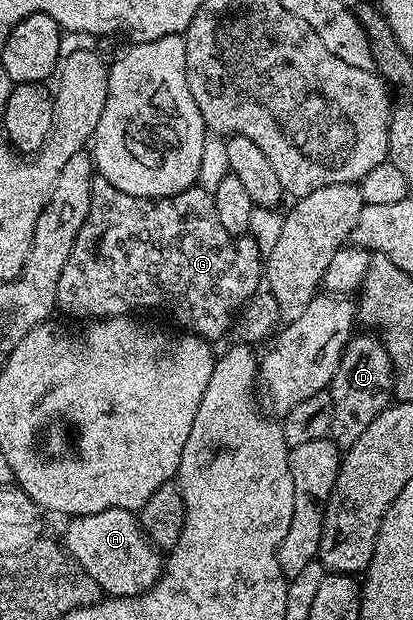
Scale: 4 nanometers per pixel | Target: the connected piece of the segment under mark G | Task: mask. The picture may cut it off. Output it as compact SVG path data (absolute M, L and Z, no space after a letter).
M95 174L92 181L92 193L88 205L88 215L84 217L84 225L80 225L80 233L76 233L76 241L72 245L72 253L68 253L68 261L64 270L60 272L60 281L56 285L56 304L59 312L66 315L75 315L81 321L97 321L111 319L117 315L130 315L138 313L141 307L155 307L158 311L167 311L176 322L179 323L183 332L196 335L207 341L215 341L230 327L230 318L234 310L245 308L247 303L259 294L260 284L264 279L264 257L259 253L256 241L249 234L239 235L237 238L230 235L220 223L216 215L216 205L213 204L214 196L199 185L189 187L187 191L181 191L175 195L169 195L163 199L145 199L124 193L116 189L103 175Z

